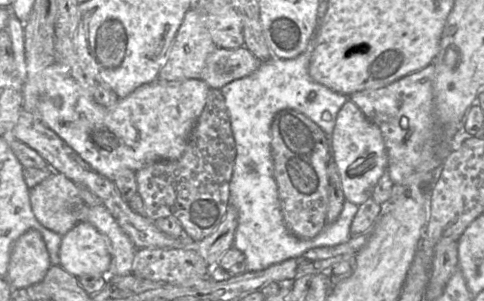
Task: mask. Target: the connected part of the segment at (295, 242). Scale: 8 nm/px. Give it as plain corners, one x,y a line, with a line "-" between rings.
314,35
306,49
292,59
271,57
261,62
252,74
235,79
223,86
220,91
225,99
231,129
236,144
236,158
230,180
229,203
238,211
238,225
233,246
246,258
247,271
260,271
284,260
298,257
311,248
335,246
350,240
350,226
358,206
345,199
337,220
326,224
312,239
294,236
287,229
280,208
278,188
274,178
274,161
271,150
271,124
274,116
281,110
294,109
313,120
328,136
335,127
336,118
313,103
312,86
306,82
311,76
309,65
316,45

